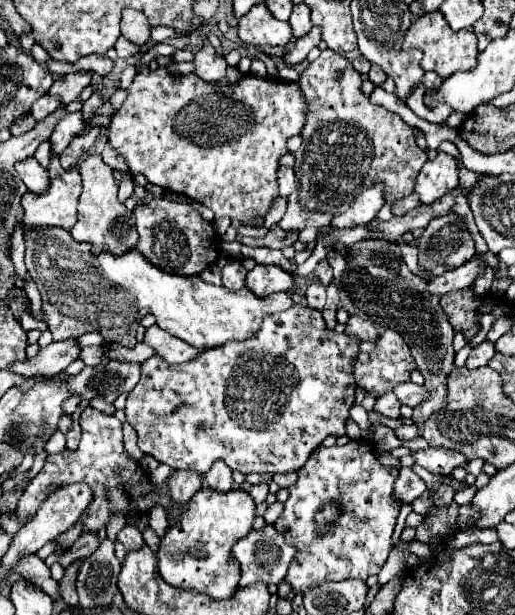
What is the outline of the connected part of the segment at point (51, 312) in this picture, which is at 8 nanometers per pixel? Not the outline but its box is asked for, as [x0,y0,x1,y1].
[24,228,294,350]

